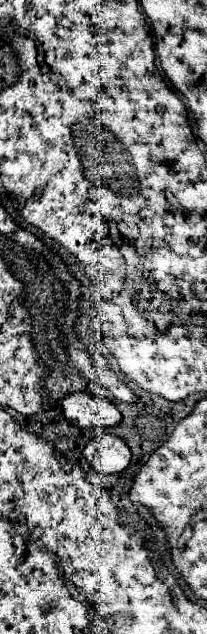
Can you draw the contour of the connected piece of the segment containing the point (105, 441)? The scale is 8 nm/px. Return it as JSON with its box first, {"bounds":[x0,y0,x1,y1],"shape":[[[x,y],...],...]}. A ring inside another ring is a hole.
{"bounds":[83,434,131,474],"shape":[[[101,434],[85,446],[83,456],[99,474],[119,474],[129,466],[131,450],[121,438],[113,434]]]}

